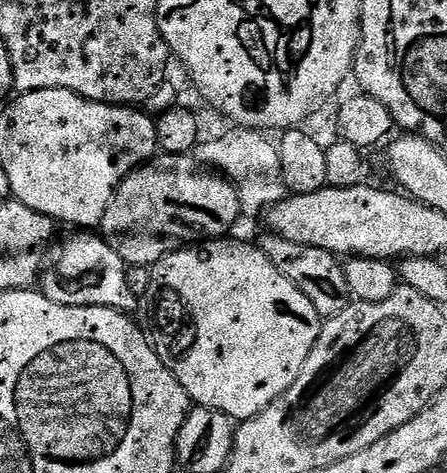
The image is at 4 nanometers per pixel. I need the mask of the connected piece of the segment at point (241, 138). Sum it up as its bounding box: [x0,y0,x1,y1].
[193,126,288,217]

